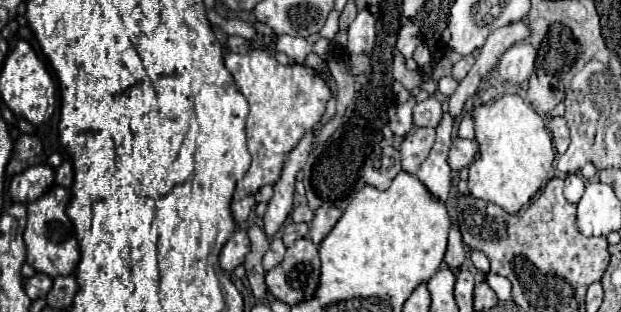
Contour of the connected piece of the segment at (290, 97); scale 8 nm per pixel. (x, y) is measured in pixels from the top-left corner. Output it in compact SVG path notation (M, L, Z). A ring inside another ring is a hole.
M249 50L245 54L237 54L237 52L227 52L223 56L223 62L227 66L227 70L231 72L233 80L235 80L235 86L237 90L247 98L249 102L249 116L247 116L247 146L249 146L249 152L251 152L251 168L247 170L247 174L243 176L241 182L237 182L237 188L235 188L235 196L233 200L241 200L245 196L251 196L255 194L261 186L267 186L267 184L275 184L279 174L281 174L281 166L283 166L283 158L285 154L295 146L295 142L299 142L299 138L309 130L313 128L325 114L325 106L327 106L327 100L331 98L331 90L327 86L327 82L323 80L323 76L309 68L309 66L303 66L303 64L279 64L275 60L273 54L269 52L263 52L263 50Z

